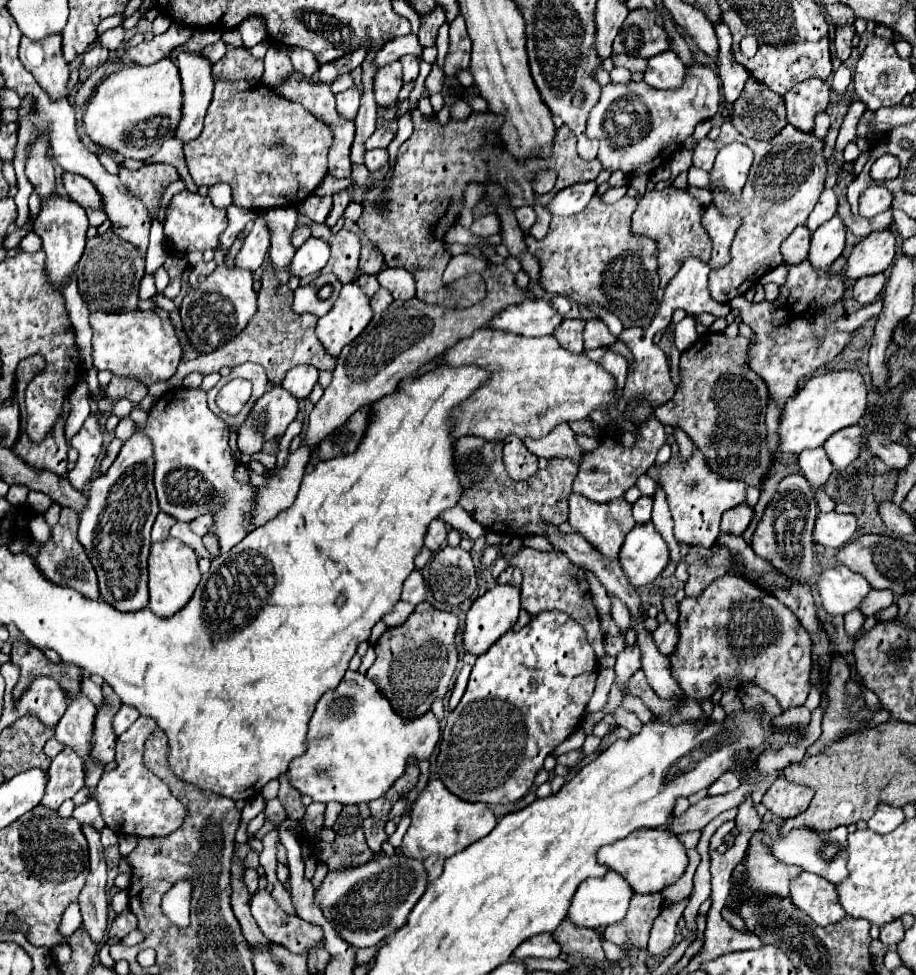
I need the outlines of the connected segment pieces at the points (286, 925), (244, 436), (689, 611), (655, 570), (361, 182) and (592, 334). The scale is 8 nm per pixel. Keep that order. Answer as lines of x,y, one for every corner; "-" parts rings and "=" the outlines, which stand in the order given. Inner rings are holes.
267,889
253,893
251,897
251,913
257,921
261,933
293,953
307,953
311,947
323,941
323,933
319,927
285,913
=
271,385
269,391
255,403
237,433
241,453
257,453
267,439
283,435
287,425
295,419
297,409
297,399
291,397
291,393
287,393
281,385
=
729,571
715,579
699,597
685,597
679,601
679,643
669,655
671,675
679,681
683,693
699,701
711,697
715,687
727,689
729,685
755,681
767,693
771,693
783,709
803,705
809,695
809,673
811,673
811,635
803,629
799,619
779,599
753,585
749,577
737,571
=
651,521
635,525
627,533
623,549
619,551
619,563
633,587
653,583
665,569
669,563
669,547
=
365,165
353,167
351,179
353,179
353,185
357,185
357,187
361,187
361,189
367,189
367,185
369,185
369,171
365,169
=
591,319
585,325
583,331
583,341
585,341
585,349
597,349
597,347
609,347
617,341
617,337
613,337
607,329
607,325
601,319

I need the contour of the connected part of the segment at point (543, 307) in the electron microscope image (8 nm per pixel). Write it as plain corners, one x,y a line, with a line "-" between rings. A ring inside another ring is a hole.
527,299
519,305
511,305
499,317
495,317
487,327
511,331
523,337
543,337
553,335
563,323
563,315
545,299

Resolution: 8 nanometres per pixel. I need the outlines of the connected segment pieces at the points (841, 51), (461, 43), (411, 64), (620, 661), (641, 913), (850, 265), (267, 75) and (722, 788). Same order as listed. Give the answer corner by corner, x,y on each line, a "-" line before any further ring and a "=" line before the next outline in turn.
837,27
837,33
835,33
835,53
841,61
845,61
851,53
851,39
853,39
853,33
855,33
855,27
=
459,12
449,29
449,53
445,57
445,73
455,75
461,69
469,67
471,59
471,39
465,29
465,20
=
407,55
407,57
401,57
399,61
403,65
403,83
413,81
417,77
417,73
419,73
419,61
417,61
417,57
=
627,645
619,655
617,655
617,663
615,663
615,683
619,685
627,685
629,677
641,667
641,653
639,653
639,645
=
635,893
631,897
629,911
623,917
623,921
605,927
605,931
603,931
605,939
615,945
631,943
639,949
645,949
651,925
655,921
655,917
659,915
661,905
663,905
661,893
647,893
647,895
=
891,229
869,233
861,243
855,245
847,259
847,277
861,279
865,275
877,275
891,267
895,259
895,235
=
271,43
271,47
269,47
269,51
267,51
263,61
265,61
263,79
265,79
267,85
281,83
283,77
293,71
293,65
291,65
291,59
287,55
287,47
285,45
=
725,773
723,777
719,777
719,781
715,781
711,785
711,789
707,789
707,795
723,795
727,791
733,791
739,787
739,777
735,773

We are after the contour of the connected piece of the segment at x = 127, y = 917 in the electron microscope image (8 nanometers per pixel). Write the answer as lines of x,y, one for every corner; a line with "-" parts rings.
125,909
123,913
119,913
113,919
111,929
109,929
109,937
125,937
133,929
137,929
137,919
135,919
135,915
129,909

